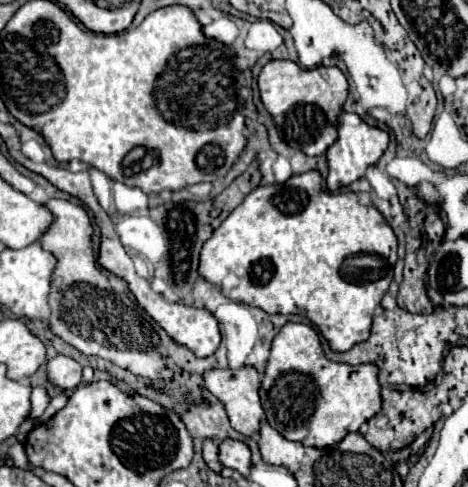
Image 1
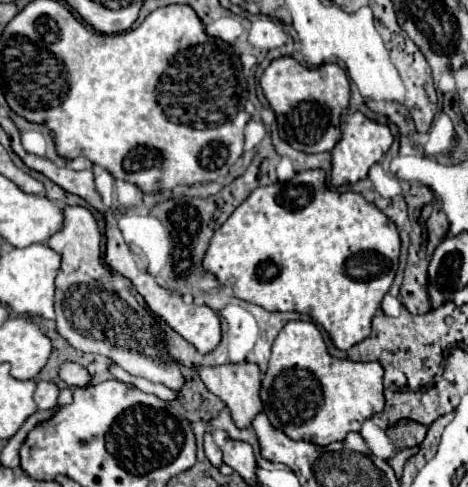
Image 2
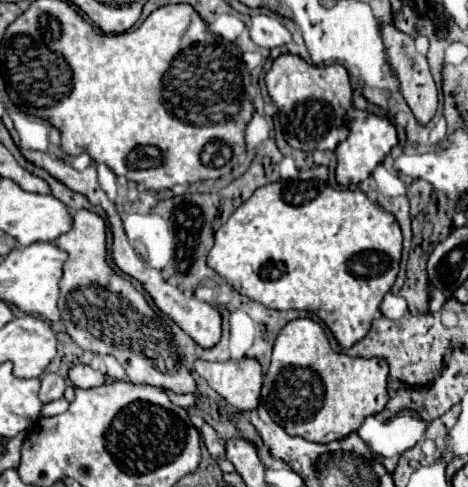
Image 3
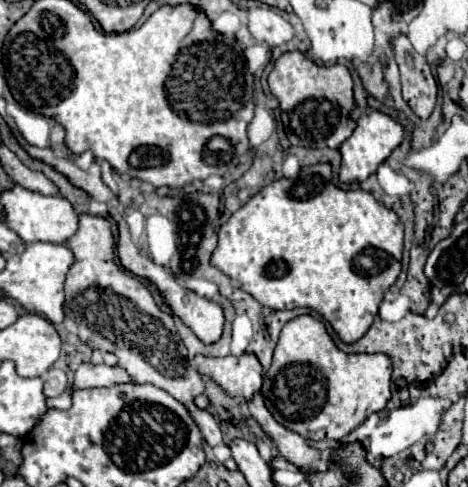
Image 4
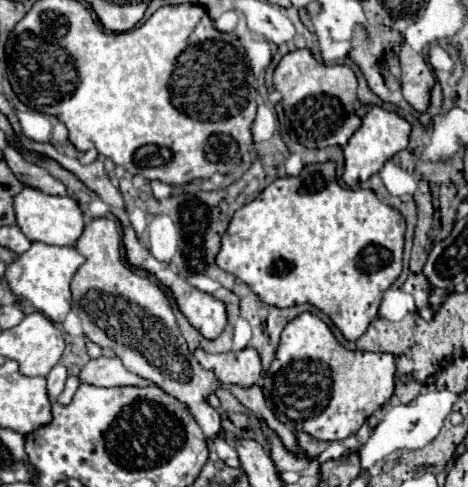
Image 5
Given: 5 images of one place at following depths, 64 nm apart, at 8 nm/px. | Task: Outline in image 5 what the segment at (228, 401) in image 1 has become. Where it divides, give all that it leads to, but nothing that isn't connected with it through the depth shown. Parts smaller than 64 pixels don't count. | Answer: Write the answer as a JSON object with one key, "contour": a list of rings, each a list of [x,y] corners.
{"contour":[[[198,348],[194,356],[204,368],[214,370],[220,382],[228,384],[252,386],[254,382],[258,382],[262,372],[262,362],[254,348],[244,348],[240,352],[222,352],[222,354],[210,354]]]}

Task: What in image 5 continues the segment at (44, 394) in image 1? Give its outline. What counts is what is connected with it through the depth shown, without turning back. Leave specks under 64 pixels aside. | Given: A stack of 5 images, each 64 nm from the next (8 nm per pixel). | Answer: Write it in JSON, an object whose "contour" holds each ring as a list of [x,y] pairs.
{"contour":[[[54,366],[54,368],[50,370],[50,374],[46,376],[46,378],[48,378],[48,396],[50,396],[52,400],[56,400],[58,394],[64,390],[66,376],[68,376],[68,372],[66,372],[64,366]]]}

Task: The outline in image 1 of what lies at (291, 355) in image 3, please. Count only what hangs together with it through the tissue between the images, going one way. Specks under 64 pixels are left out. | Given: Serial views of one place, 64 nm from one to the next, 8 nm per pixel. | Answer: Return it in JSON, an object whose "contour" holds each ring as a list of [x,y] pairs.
{"contour":[[[302,322],[284,324],[272,342],[260,398],[266,420],[274,430],[288,440],[314,448],[336,446],[382,408],[376,364],[350,366],[328,360],[314,326]]]}

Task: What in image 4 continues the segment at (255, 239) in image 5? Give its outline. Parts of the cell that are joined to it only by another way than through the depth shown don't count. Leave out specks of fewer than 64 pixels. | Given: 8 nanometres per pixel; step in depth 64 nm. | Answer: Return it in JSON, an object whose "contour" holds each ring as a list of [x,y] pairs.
{"contour":[[[314,164],[300,170],[296,180],[280,178],[252,196],[218,232],[212,264],[252,294],[262,306],[284,310],[308,306],[320,312],[342,342],[360,340],[378,316],[384,292],[396,282],[402,266],[404,224],[366,190],[342,190],[332,184],[332,166]]]}

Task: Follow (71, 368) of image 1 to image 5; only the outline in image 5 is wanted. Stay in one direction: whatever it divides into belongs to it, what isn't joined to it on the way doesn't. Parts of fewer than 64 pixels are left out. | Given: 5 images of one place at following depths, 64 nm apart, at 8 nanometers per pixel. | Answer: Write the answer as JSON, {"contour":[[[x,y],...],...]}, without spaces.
{"contour":[[[100,356],[90,360],[80,372],[80,382],[88,382],[94,386],[152,386],[150,380],[128,372],[118,356]]]}

